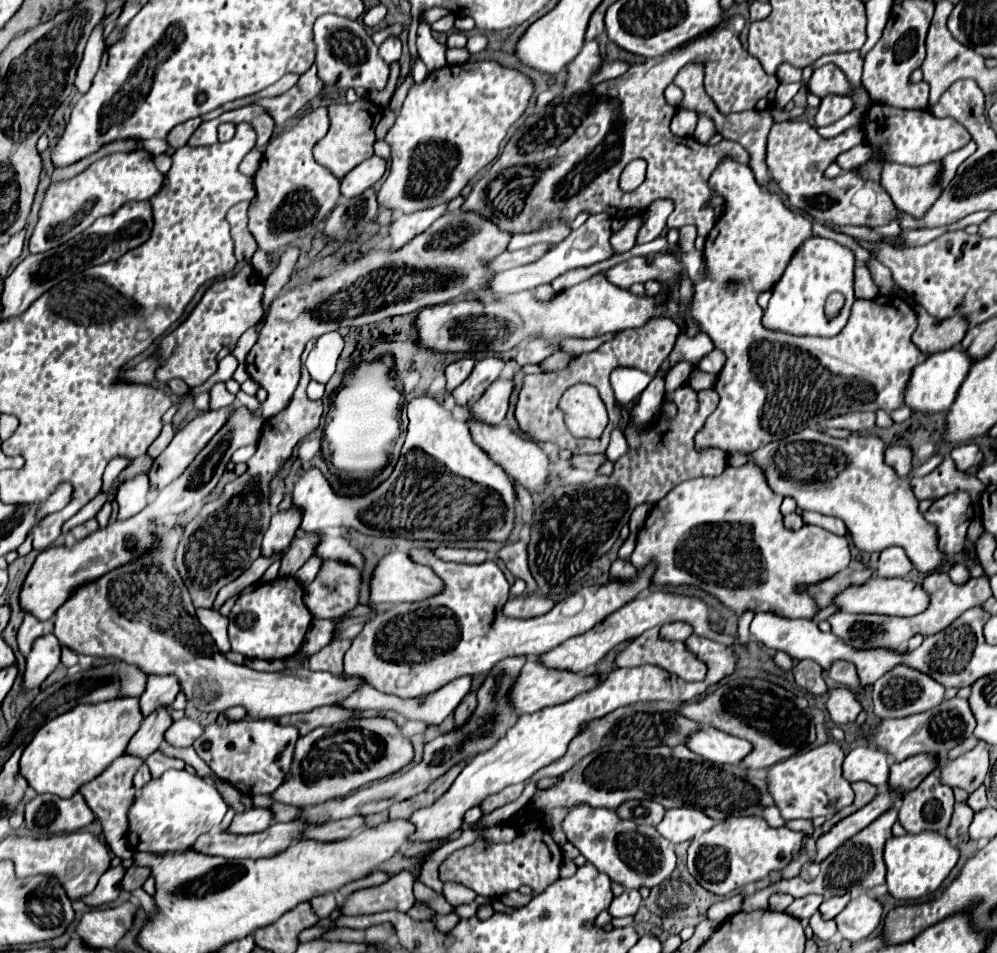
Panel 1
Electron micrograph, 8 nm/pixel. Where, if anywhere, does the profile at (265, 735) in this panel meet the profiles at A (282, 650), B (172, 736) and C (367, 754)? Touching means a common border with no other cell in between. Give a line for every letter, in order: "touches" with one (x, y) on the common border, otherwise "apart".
A: apart
B: touches (198, 737)
C: touches (289, 768)

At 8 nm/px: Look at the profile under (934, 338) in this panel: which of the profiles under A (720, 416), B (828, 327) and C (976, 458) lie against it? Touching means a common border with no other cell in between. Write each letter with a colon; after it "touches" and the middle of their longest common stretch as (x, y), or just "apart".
A: touches (914, 331)
B: apart
C: apart

